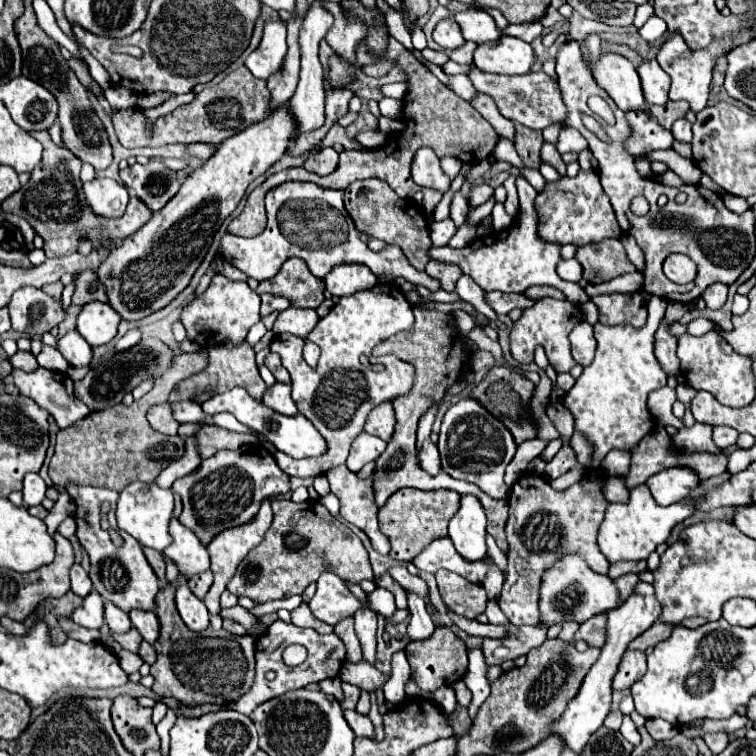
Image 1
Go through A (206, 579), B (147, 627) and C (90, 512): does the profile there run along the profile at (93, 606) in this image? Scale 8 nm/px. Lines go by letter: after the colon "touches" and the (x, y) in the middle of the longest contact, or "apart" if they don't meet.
A: apart
B: apart
C: touches (99, 594)

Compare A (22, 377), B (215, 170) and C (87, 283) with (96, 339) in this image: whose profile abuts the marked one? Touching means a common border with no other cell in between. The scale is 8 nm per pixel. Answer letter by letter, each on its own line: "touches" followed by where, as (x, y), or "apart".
A: apart
B: touches (115, 310)
C: touches (95, 300)

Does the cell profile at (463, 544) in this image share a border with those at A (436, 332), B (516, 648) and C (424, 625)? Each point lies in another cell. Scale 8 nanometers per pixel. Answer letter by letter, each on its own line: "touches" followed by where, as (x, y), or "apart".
A: touches (482, 508)
B: apart
C: apart

